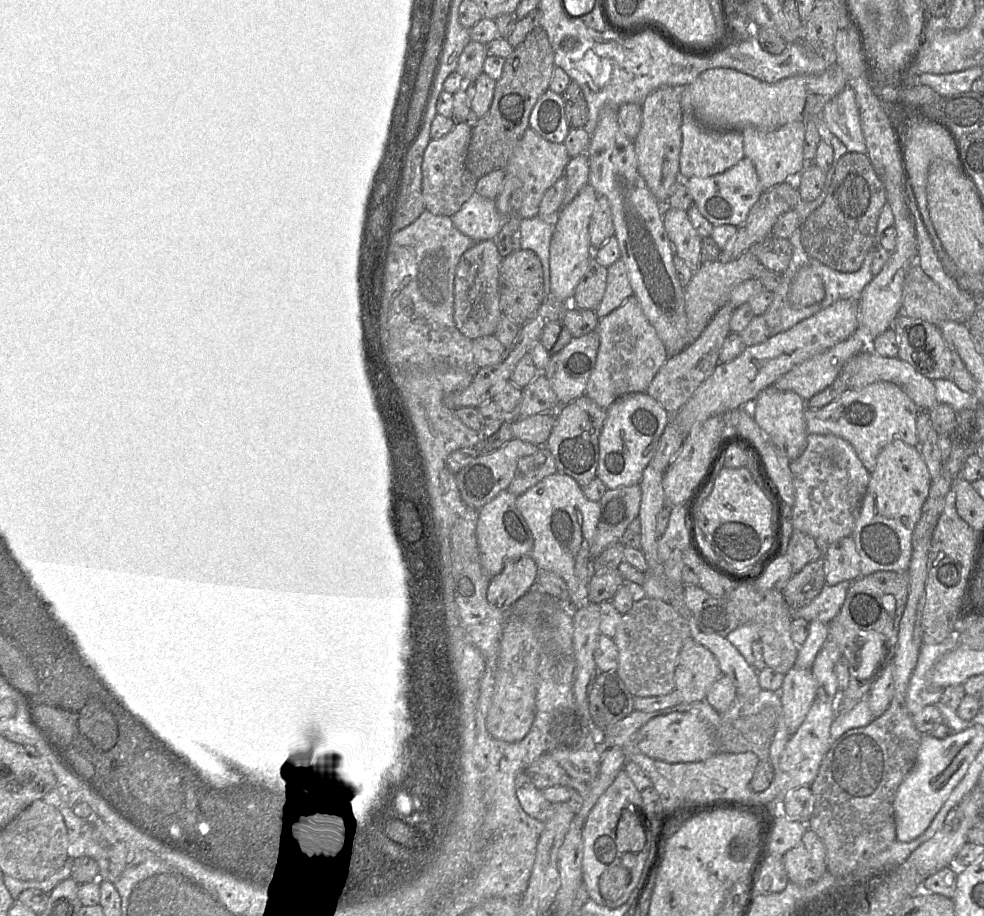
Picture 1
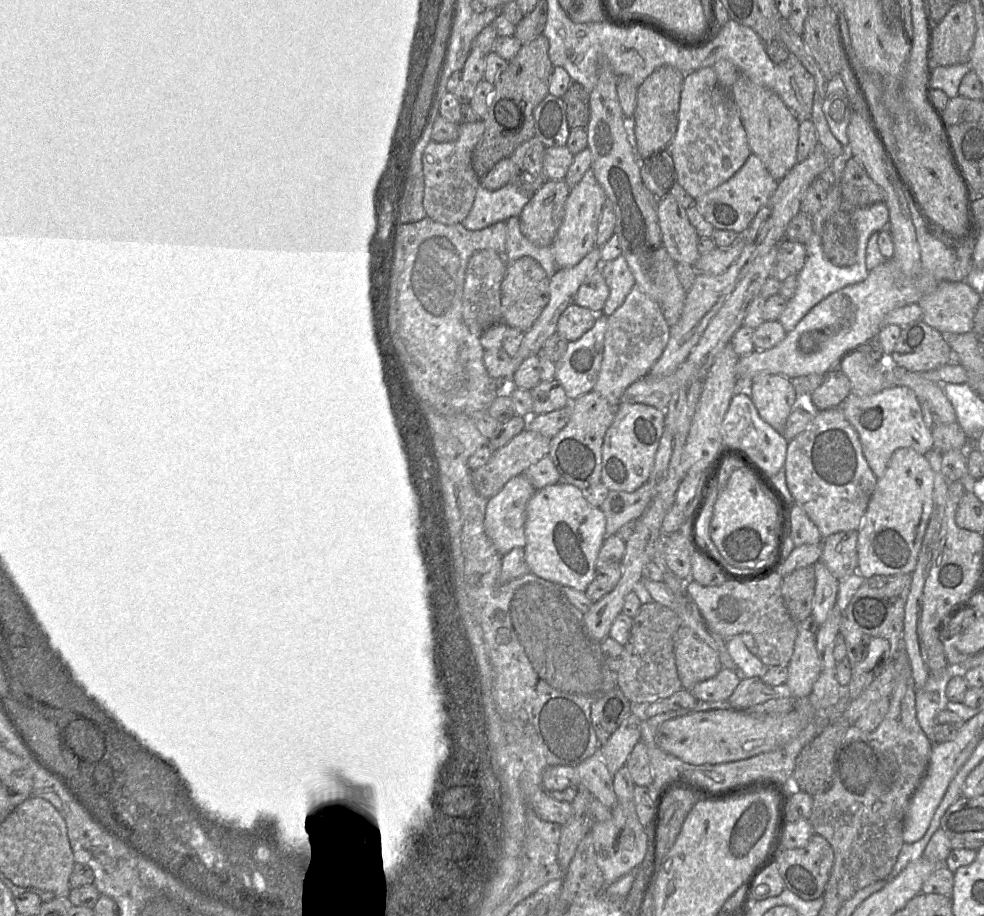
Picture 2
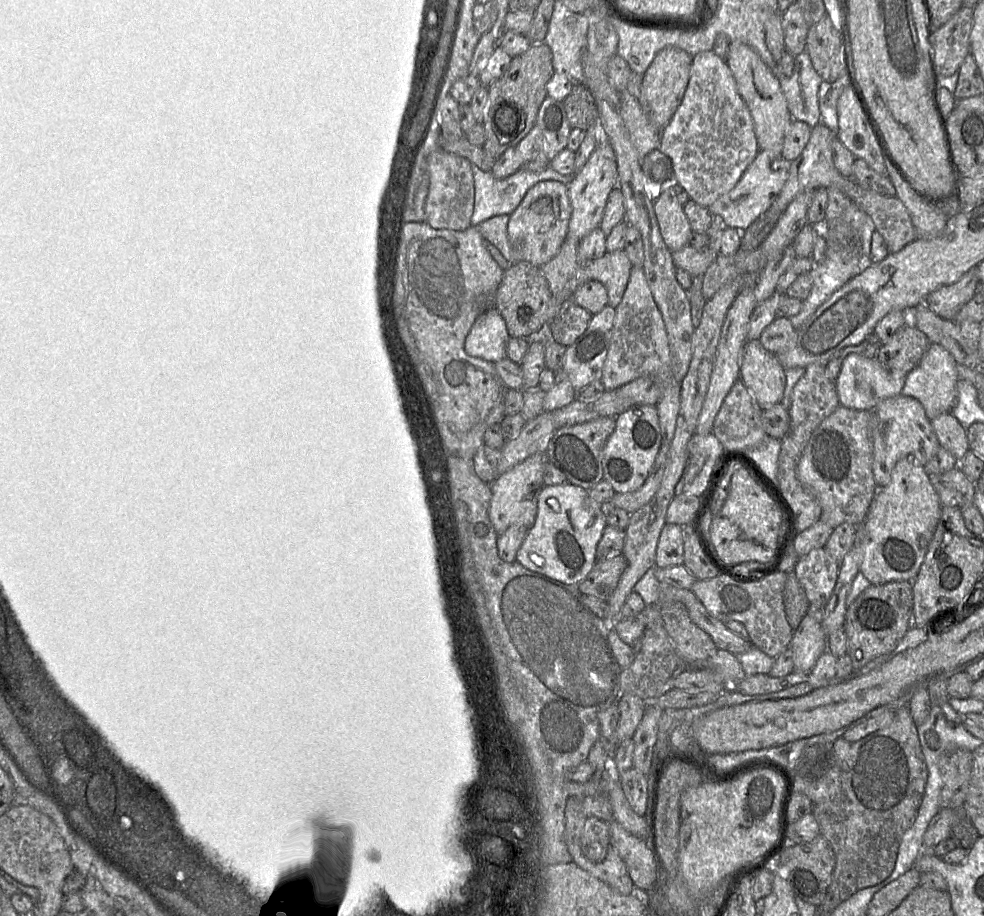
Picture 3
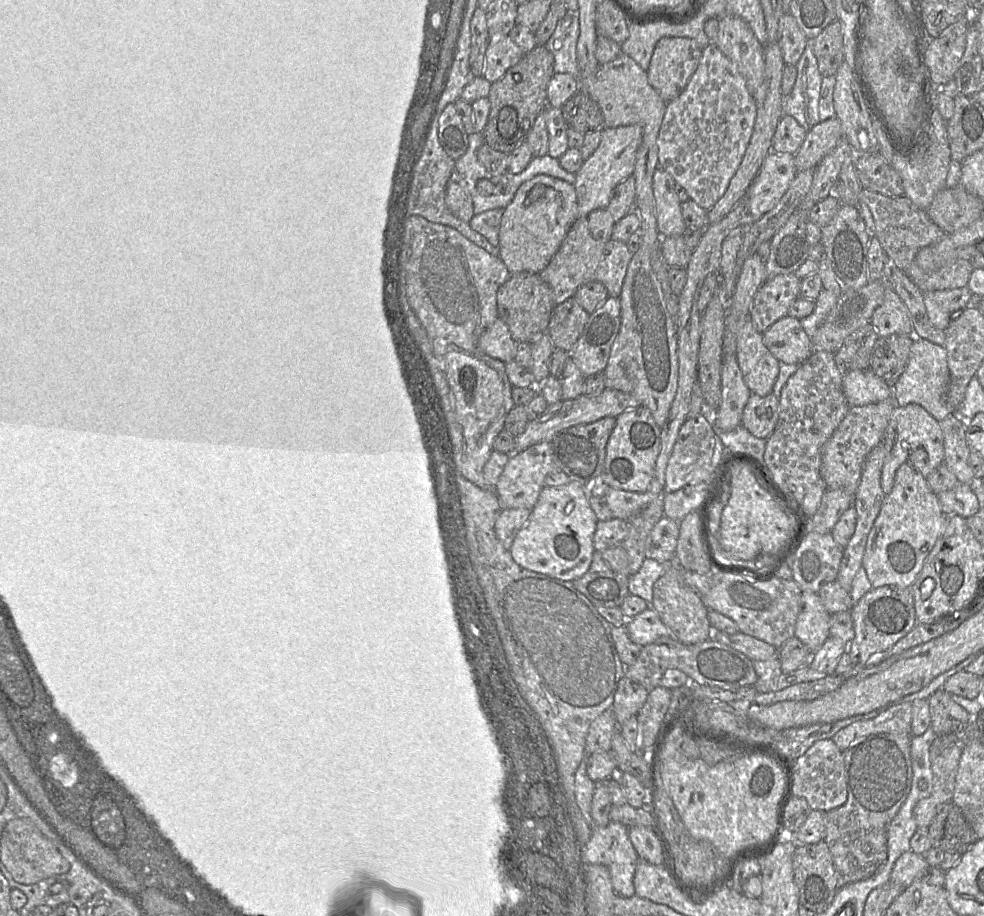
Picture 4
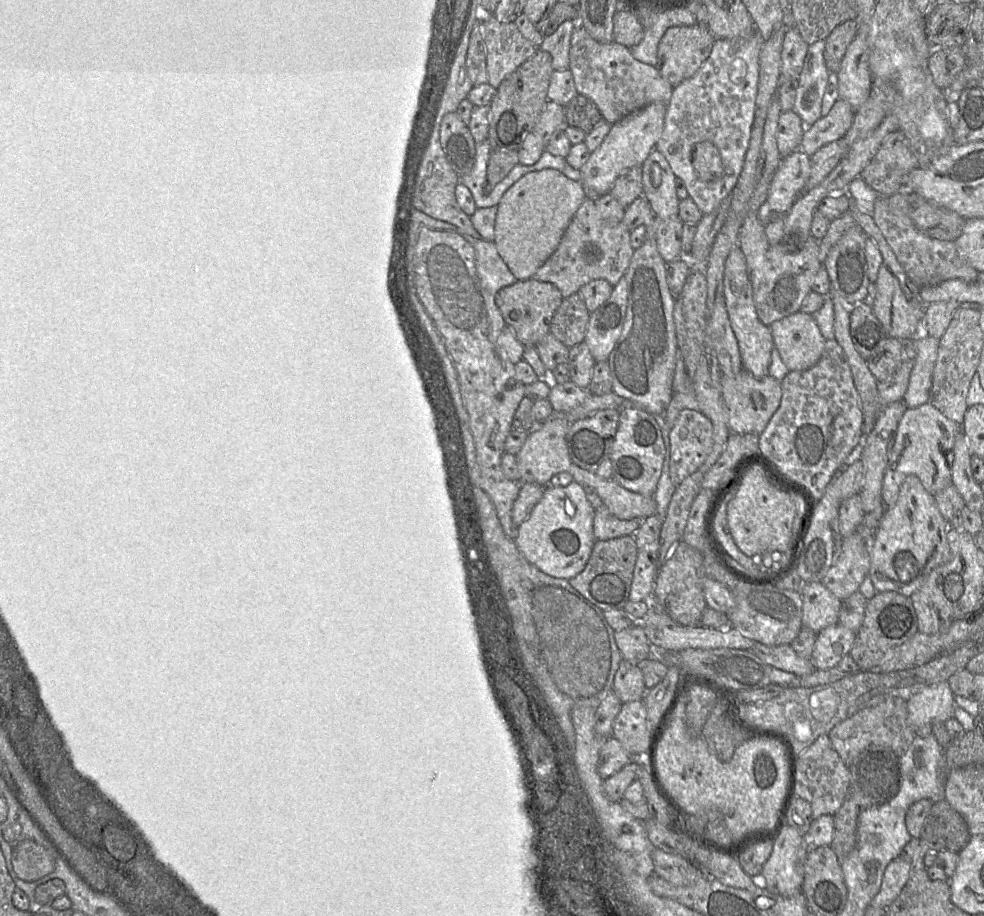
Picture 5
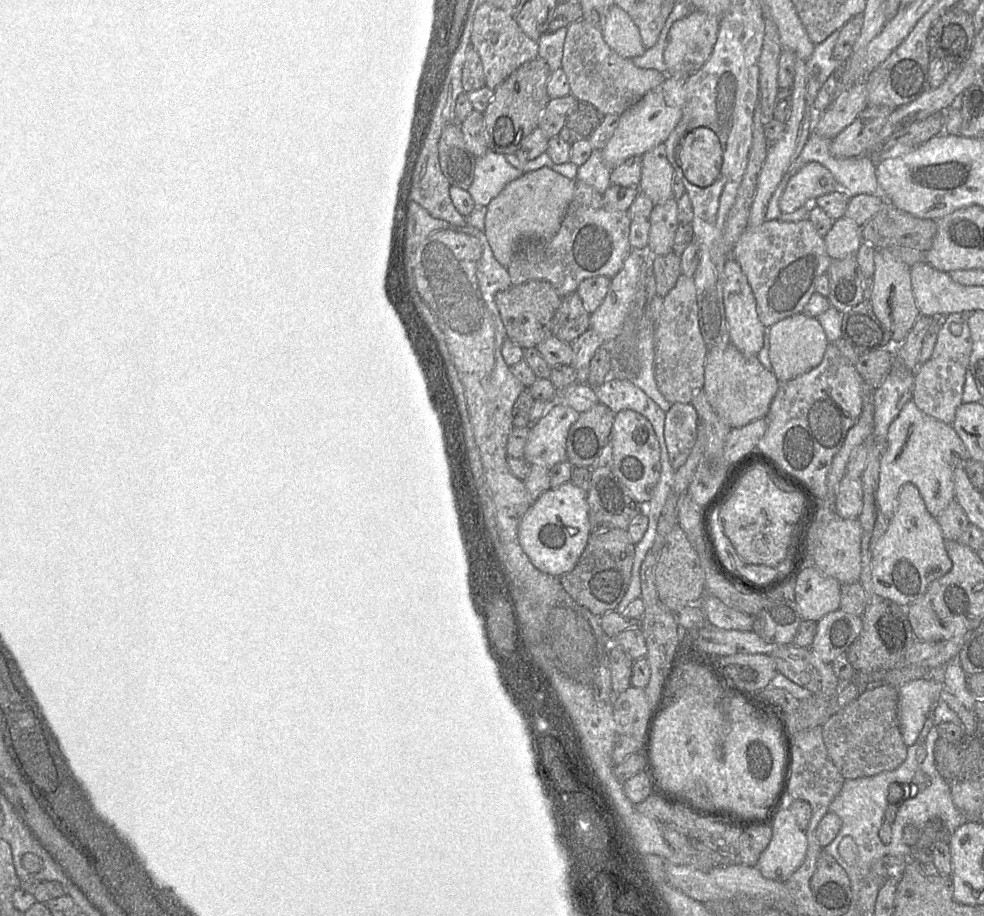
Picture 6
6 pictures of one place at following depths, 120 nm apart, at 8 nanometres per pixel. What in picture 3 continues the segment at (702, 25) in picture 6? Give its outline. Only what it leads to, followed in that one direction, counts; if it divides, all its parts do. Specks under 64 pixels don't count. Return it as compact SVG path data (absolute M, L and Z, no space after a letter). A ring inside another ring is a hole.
M669 46L662 49L644 73L641 84L642 101L649 118L661 132L670 122L679 107L687 88L693 56L678 47Z

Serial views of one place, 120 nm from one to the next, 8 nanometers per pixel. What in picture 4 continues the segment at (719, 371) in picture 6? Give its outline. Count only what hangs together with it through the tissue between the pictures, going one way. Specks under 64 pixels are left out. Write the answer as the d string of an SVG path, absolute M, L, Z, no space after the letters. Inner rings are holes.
M751 393L743 409L741 426L758 438L767 439L778 420L779 398L770 393L758 396Z

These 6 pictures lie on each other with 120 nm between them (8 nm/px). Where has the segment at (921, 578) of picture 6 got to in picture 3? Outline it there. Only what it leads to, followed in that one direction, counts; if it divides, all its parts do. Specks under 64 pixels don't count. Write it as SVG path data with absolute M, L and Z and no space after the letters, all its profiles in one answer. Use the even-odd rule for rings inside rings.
M912 455L898 460L885 487L874 495L861 524L862 561L860 571L871 584L913 581L924 562L938 522L942 505L930 477Z

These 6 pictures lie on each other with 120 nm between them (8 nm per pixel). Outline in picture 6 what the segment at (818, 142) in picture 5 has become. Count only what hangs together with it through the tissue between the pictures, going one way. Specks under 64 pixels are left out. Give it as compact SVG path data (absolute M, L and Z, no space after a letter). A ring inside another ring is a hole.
M866 82L838 92L830 106L817 115L812 132L833 140L868 106Z

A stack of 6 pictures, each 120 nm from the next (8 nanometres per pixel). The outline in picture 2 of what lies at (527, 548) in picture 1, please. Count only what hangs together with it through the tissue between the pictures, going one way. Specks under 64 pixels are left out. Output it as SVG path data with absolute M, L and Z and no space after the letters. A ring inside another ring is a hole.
M524 474L511 478L502 489L488 499L484 517L484 528L498 552L503 556L516 547L526 544L525 521L526 507L531 497L536 492Z

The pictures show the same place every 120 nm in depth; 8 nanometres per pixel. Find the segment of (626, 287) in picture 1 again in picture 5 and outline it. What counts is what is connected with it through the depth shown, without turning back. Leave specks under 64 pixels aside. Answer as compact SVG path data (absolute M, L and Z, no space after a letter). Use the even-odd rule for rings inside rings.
M586 197L566 228L557 249L531 279L554 284L563 298L579 292L582 286L595 279L605 279L614 287L625 275L635 251L630 244L630 233L621 222L604 219L595 200Z

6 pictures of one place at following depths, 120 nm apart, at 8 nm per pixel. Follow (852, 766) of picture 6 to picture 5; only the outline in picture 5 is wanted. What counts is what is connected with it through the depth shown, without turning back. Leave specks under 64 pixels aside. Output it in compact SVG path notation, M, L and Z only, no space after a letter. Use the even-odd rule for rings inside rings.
M886 697L872 707L866 707L838 723L829 733L829 739L842 761L849 767L855 758L869 746L881 746L902 757L916 736L908 724L907 701L900 697Z

